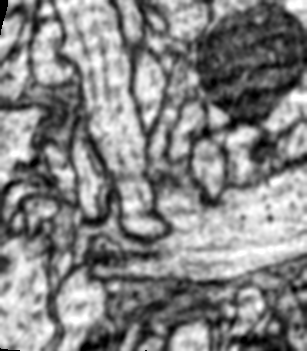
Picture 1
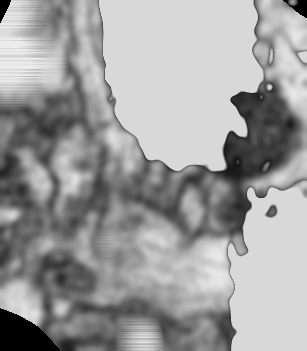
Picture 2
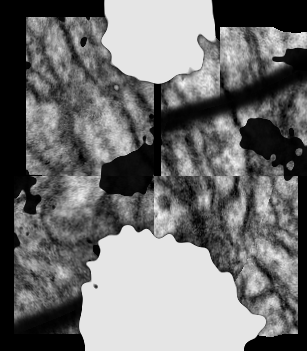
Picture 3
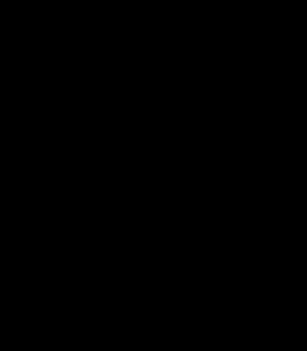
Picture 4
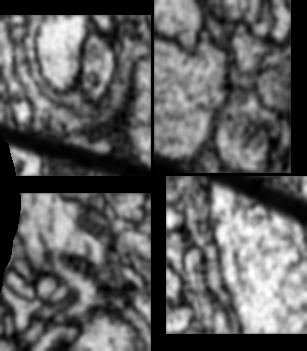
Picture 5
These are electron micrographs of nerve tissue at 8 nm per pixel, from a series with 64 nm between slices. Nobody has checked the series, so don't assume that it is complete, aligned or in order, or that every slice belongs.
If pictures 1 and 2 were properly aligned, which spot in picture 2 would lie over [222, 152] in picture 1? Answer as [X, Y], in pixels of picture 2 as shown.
[202, 207]

